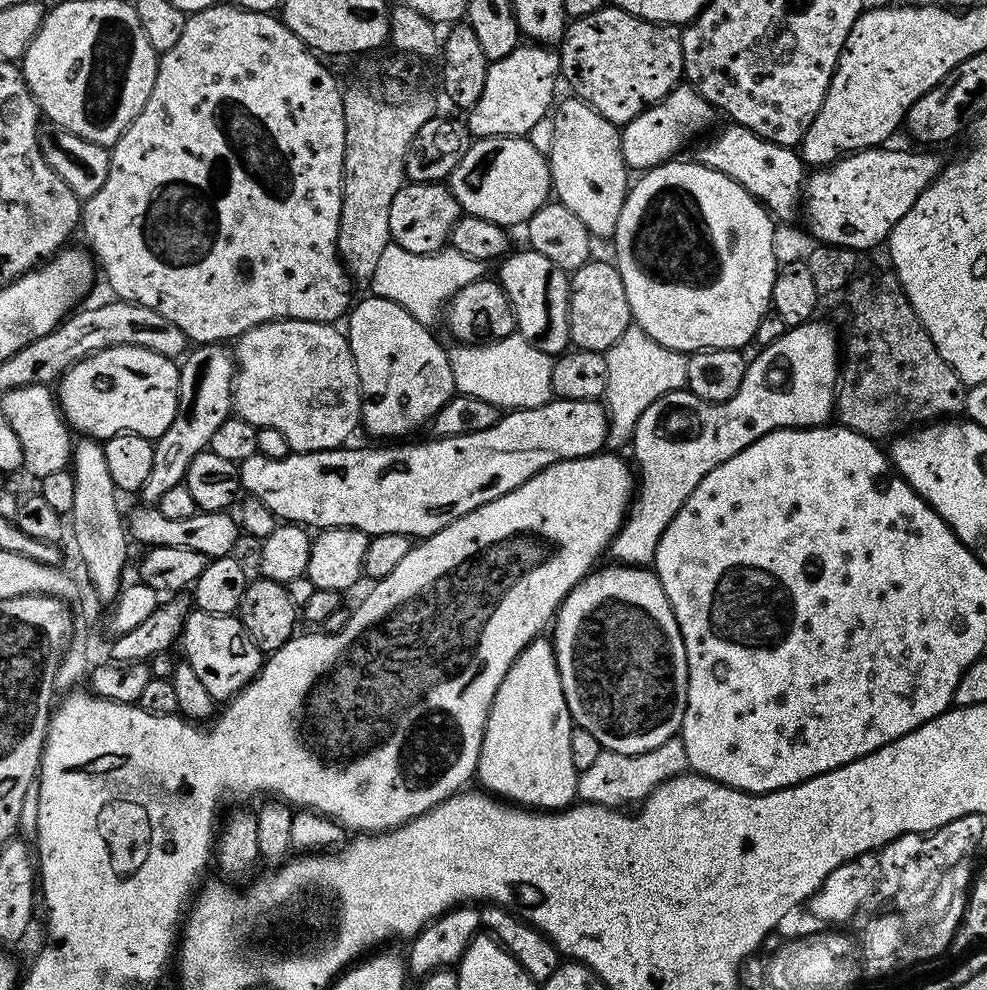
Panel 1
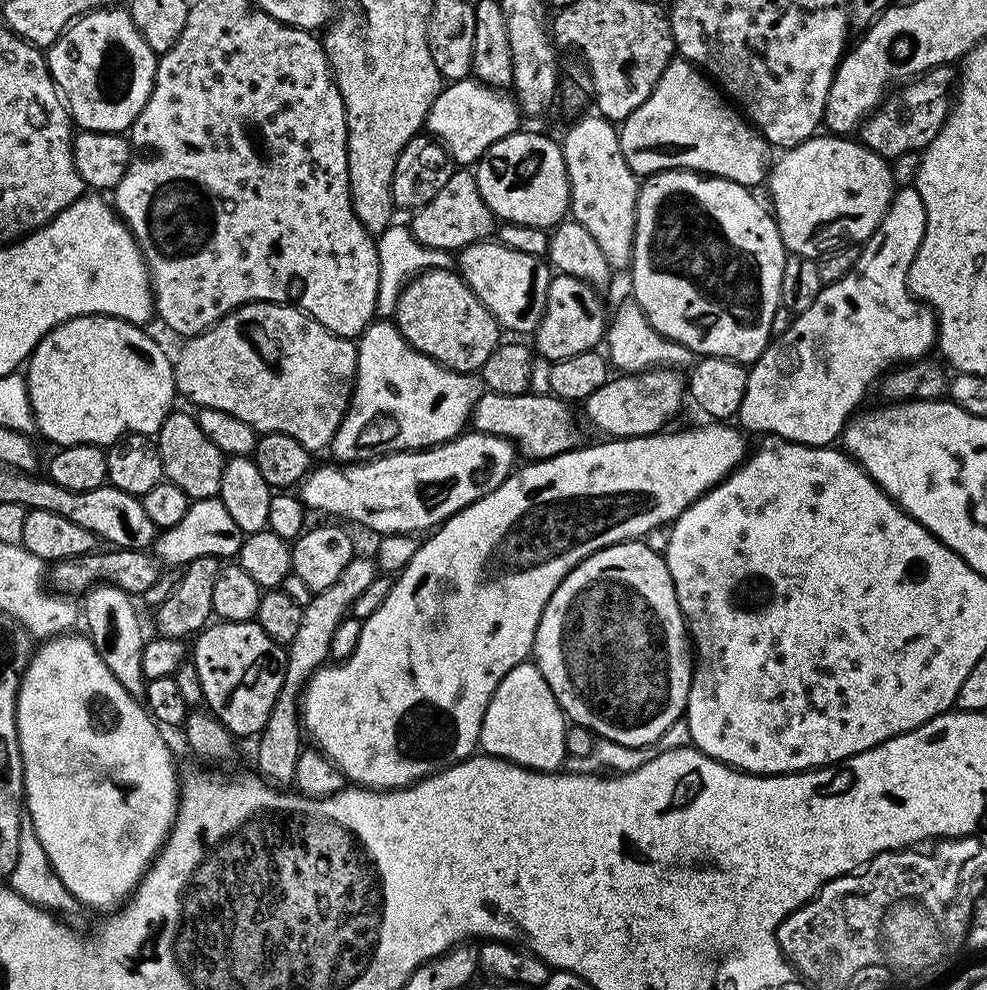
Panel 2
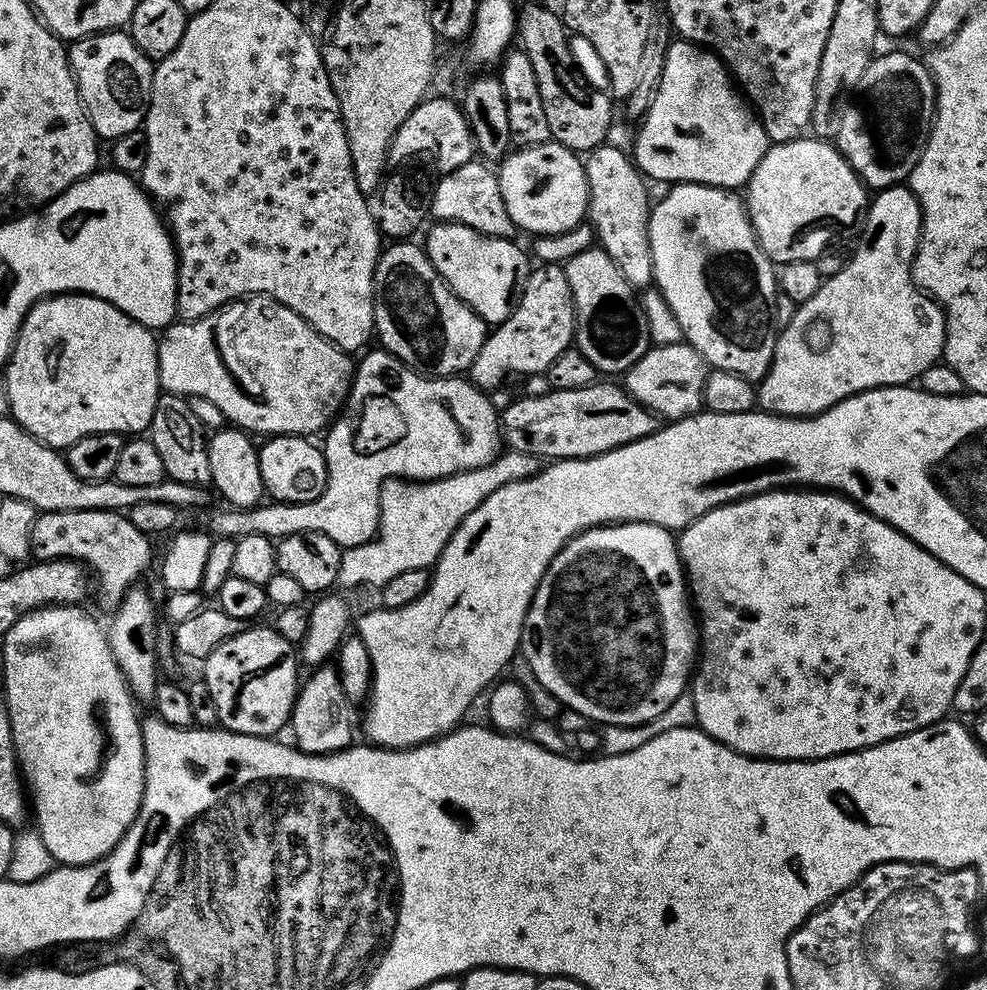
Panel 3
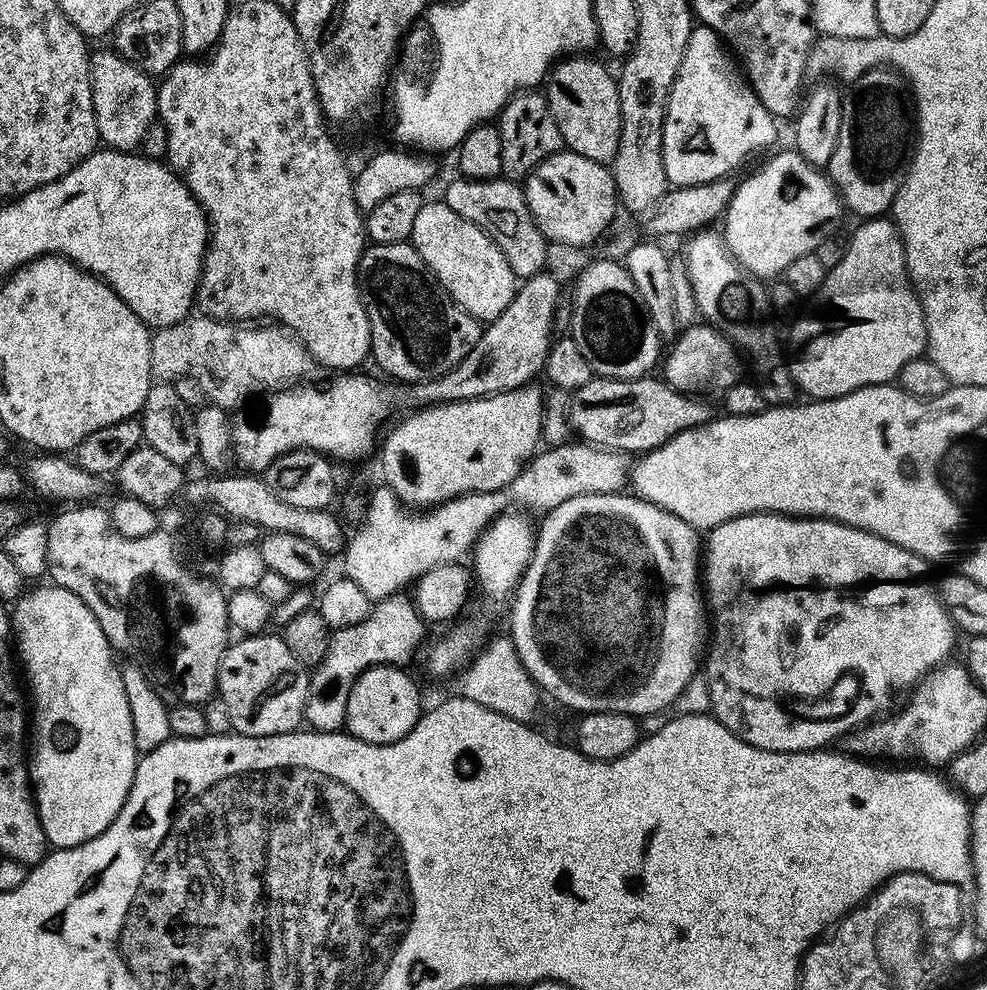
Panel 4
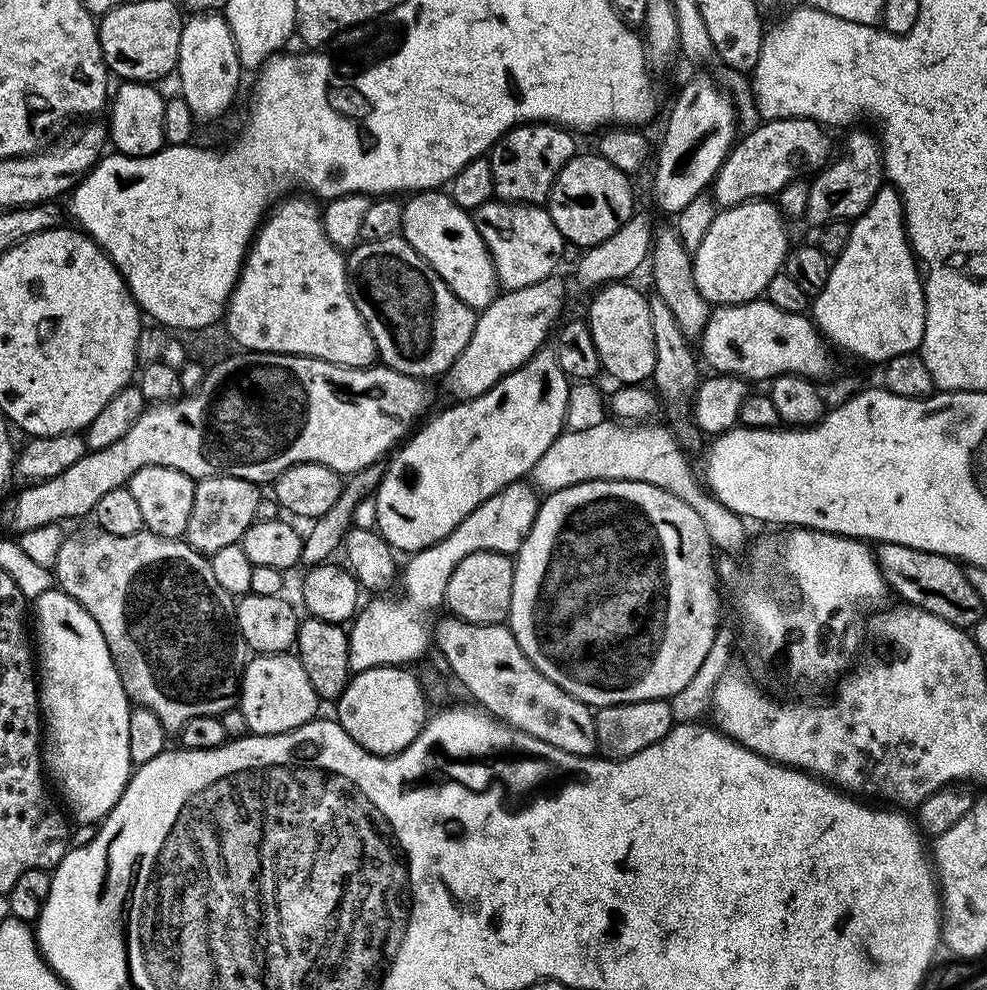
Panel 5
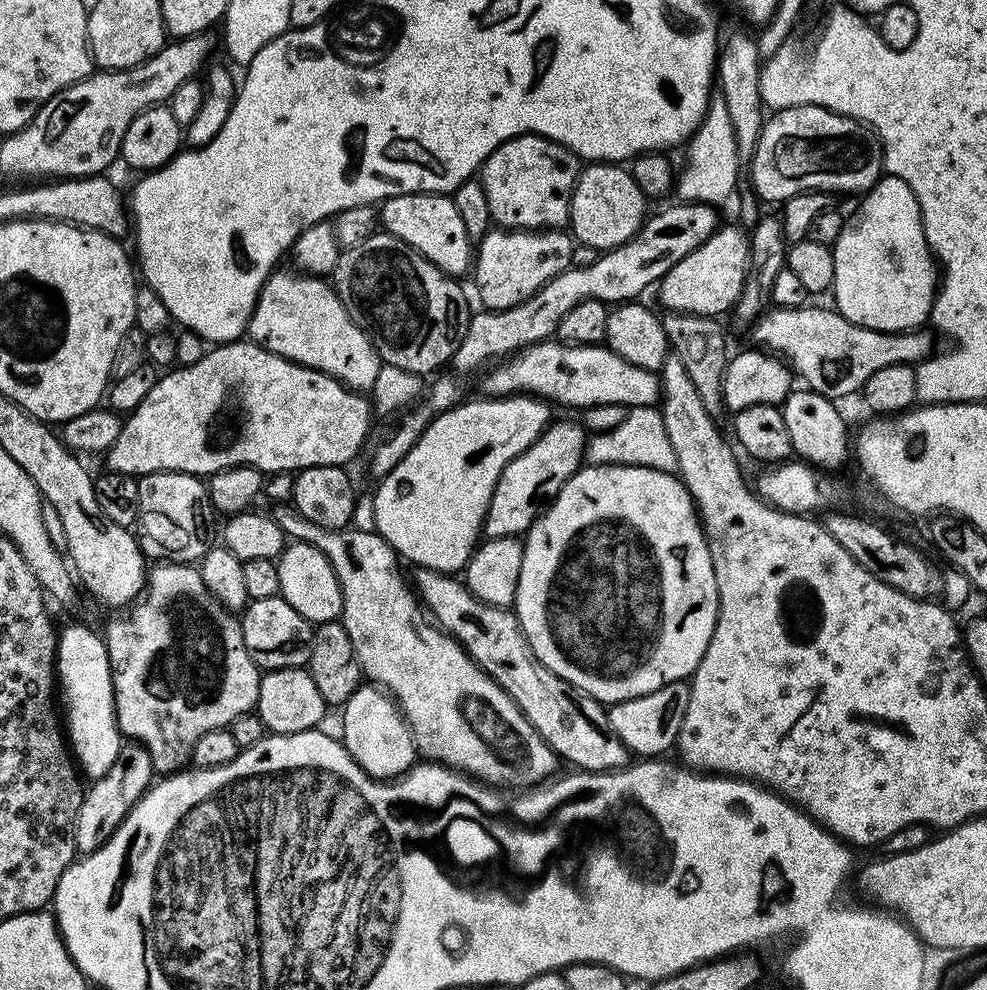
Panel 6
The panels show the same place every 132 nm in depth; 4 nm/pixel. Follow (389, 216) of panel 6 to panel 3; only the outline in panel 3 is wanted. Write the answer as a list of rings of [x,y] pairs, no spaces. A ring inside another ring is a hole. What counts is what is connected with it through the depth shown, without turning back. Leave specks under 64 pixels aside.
[[[436,222],[433,223],[433,228],[427,229],[428,237],[425,240],[422,240],[422,247],[425,252],[427,252],[428,257],[430,258],[430,262],[434,266],[434,270],[438,270],[438,274],[443,280],[448,283],[450,286],[450,290],[455,294],[455,296],[460,299],[463,304],[466,306],[470,306],[475,310],[480,317],[483,318],[485,325],[495,326],[500,324],[506,318],[510,318],[510,314],[514,311],[514,309],[518,306],[518,302],[520,301],[520,295],[522,294],[522,290],[526,286],[526,282],[528,281],[528,274],[530,271],[530,263],[528,264],[529,257],[526,255],[524,257],[524,252],[519,248],[516,244],[511,244],[513,241],[511,239],[502,237],[502,236],[487,236],[486,234],[482,234],[478,230],[474,230],[470,226],[462,226],[461,224],[449,224],[447,222]]]

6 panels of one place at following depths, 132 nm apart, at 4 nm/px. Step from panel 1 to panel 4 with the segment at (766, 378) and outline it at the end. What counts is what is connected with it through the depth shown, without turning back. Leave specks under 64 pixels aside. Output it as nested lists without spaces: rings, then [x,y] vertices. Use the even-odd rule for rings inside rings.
[[[868,218],[856,228],[856,233],[852,237],[847,237],[844,257],[842,262],[838,262],[838,266],[834,266],[826,279],[824,286],[820,289],[815,297],[816,305],[809,310],[808,316],[800,316],[796,320],[796,325],[792,328],[792,344],[796,347],[796,361],[791,361],[790,371],[793,380],[796,381],[797,389],[801,393],[804,392],[805,397],[812,400],[833,400],[839,396],[850,394],[859,388],[869,388],[871,384],[892,384],[899,377],[902,366],[906,366],[906,362],[910,362],[914,358],[925,355],[926,345],[928,343],[928,331],[924,325],[924,311],[920,305],[920,300],[916,296],[916,291],[912,289],[912,282],[908,279],[908,267],[906,266],[906,258],[904,257],[904,243],[900,237],[900,232],[896,229],[896,225],[888,218]]]

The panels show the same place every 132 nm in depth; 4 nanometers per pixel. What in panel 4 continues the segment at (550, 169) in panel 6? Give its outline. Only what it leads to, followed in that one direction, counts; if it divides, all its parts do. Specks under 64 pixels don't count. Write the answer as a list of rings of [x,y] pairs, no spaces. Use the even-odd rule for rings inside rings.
[[[540,90],[515,92],[498,117],[502,138],[502,173],[507,179],[523,181],[546,158],[564,148],[564,139],[550,114],[547,95]]]

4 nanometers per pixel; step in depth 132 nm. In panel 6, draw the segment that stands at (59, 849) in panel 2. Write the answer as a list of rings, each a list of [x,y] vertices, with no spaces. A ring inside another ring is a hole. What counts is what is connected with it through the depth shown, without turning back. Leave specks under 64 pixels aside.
[[[72,624],[61,631],[56,646],[58,692],[64,695],[62,716],[68,719],[66,740],[79,771],[89,781],[100,779],[114,766],[122,747],[116,727],[116,703],[112,689],[112,671],[103,639],[84,624]]]

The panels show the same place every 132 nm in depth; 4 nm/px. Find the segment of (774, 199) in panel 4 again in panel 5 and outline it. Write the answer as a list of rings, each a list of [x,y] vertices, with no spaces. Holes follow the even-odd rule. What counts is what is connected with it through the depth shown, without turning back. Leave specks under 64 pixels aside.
[[[768,198],[747,200],[745,204],[735,204],[733,208],[717,211],[714,222],[710,222],[710,230],[706,230],[706,238],[702,238],[692,256],[694,282],[702,298],[706,298],[709,305],[723,306],[744,304],[747,300],[763,297],[770,280],[782,272],[784,260],[788,256],[790,241],[788,228],[784,223],[786,223],[784,213]]]

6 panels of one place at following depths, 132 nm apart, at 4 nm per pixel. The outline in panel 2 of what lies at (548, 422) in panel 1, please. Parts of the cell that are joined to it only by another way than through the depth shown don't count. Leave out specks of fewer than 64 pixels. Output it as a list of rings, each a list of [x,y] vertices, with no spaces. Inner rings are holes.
[[[647,368],[644,372],[634,372],[631,374],[613,375],[590,398],[582,402],[584,416],[608,438],[627,438],[630,436],[655,436],[661,430],[667,429],[668,424],[676,416],[676,411],[686,404],[686,380],[683,375],[675,368]],[[468,430],[444,444],[422,448],[418,452],[391,452],[389,456],[380,456],[377,460],[354,464],[327,462],[321,468],[313,467],[298,485],[298,499],[305,509],[313,508],[328,516],[353,520],[372,532],[380,532],[381,537],[427,533],[462,509],[486,498],[486,494],[498,490],[498,486],[502,486],[502,482],[512,475],[517,463],[515,460],[518,460],[518,449],[511,440]]]

